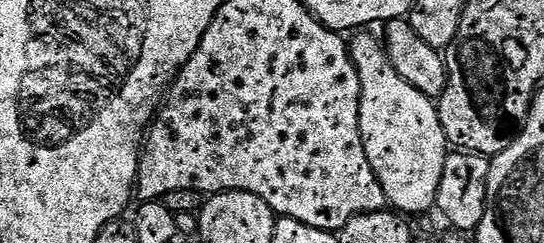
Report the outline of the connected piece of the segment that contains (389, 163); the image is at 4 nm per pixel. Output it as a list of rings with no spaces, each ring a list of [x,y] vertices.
[[[362,31],[355,41],[349,42],[350,57],[358,68],[362,84],[360,99],[360,135],[364,139],[364,155],[368,155],[368,163],[372,163],[372,171],[376,171],[376,179],[380,179],[380,187],[384,187],[387,202],[399,214],[426,213],[438,204],[440,181],[444,179],[444,163],[448,156],[446,132],[438,118],[437,104],[426,97],[412,83],[400,79],[396,75],[396,67],[390,65],[383,42],[373,37],[373,32]]]

